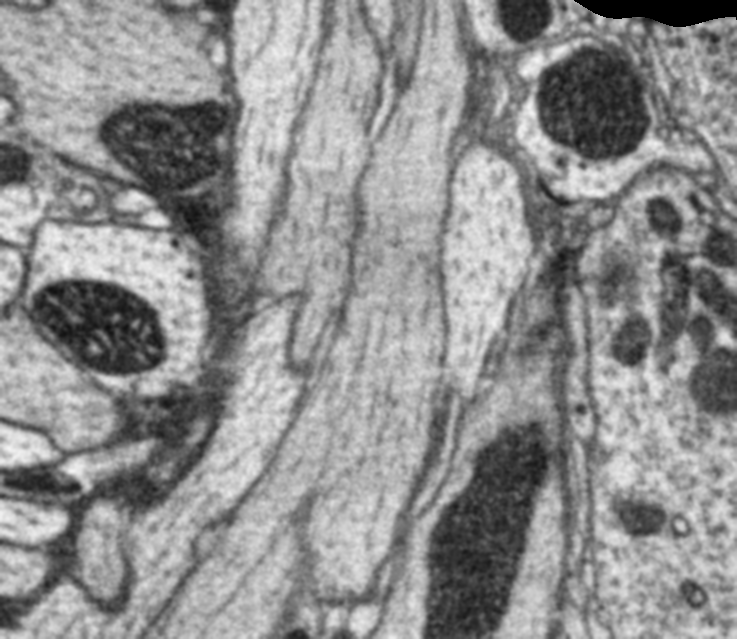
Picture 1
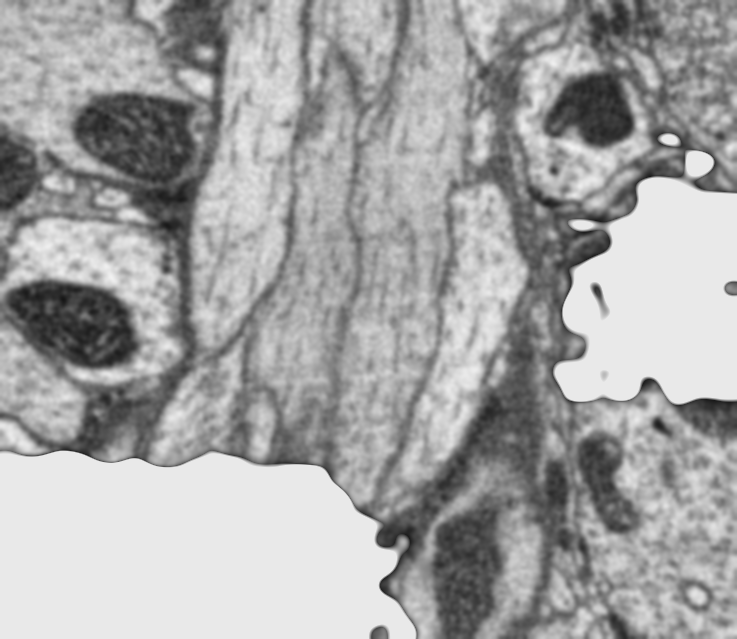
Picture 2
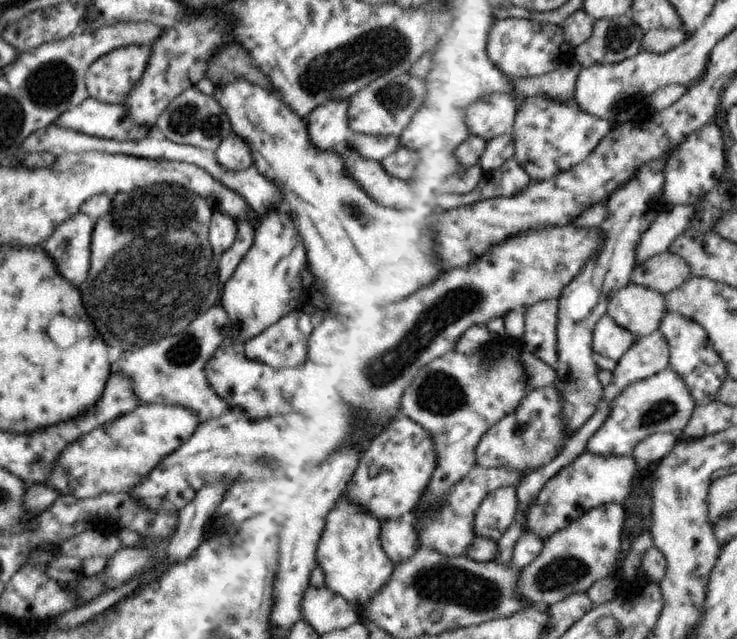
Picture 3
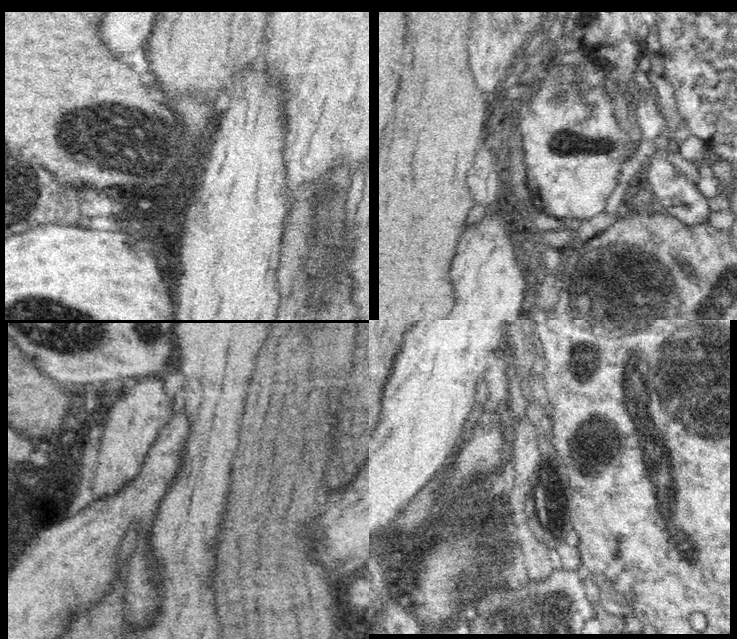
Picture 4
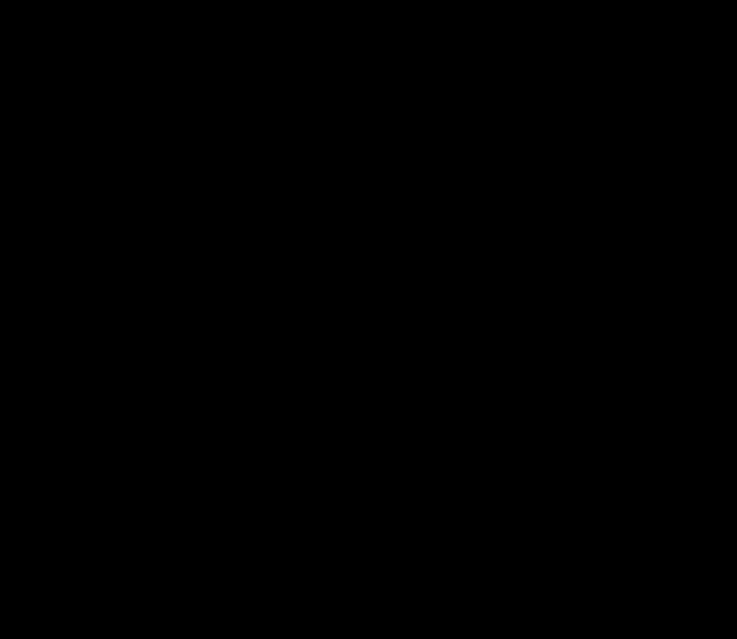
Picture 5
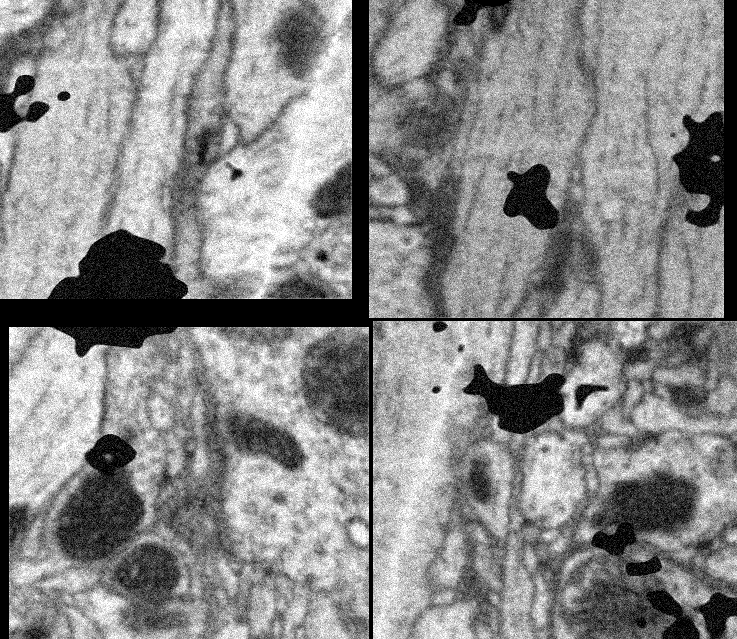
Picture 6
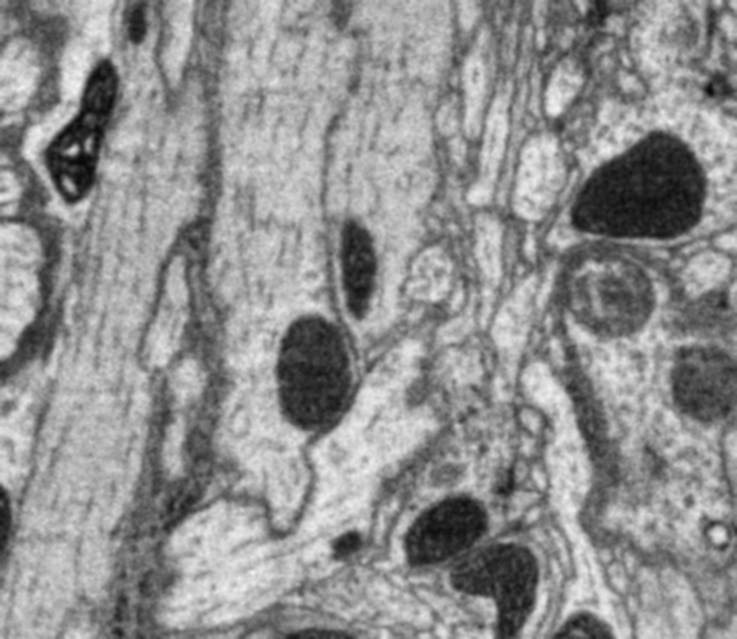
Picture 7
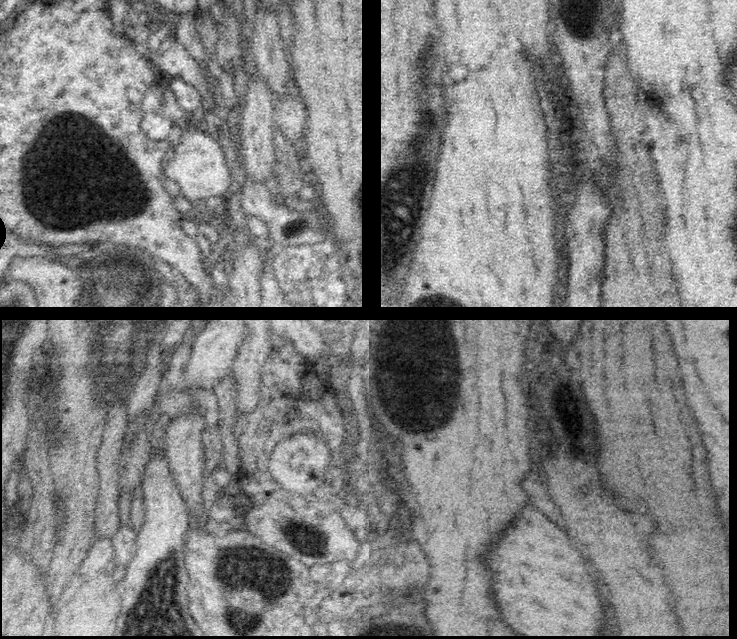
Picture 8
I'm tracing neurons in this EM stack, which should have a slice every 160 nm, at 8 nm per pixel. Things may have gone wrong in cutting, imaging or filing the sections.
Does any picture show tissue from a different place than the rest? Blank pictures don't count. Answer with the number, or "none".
3

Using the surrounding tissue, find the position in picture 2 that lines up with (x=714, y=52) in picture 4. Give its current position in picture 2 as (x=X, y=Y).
(x=704, y=40)

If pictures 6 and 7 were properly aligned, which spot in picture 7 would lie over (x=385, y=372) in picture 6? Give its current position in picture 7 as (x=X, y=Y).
(x=383, y=45)

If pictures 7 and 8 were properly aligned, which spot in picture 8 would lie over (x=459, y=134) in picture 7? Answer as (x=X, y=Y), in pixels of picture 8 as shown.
(x=270, y=121)

